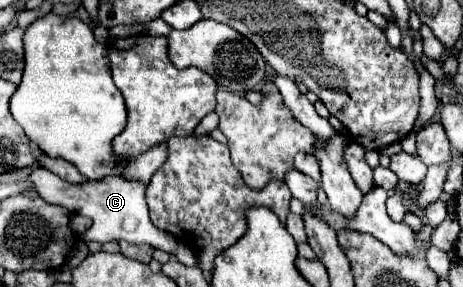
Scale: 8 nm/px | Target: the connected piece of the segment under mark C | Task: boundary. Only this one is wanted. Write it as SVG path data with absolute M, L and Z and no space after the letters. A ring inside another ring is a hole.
M35 168L27 176L27 180L31 182L33 192L37 192L45 202L65 206L69 212L81 214L81 216L87 216L93 220L93 226L83 234L85 242L95 240L95 242L103 244L109 240L127 240L131 244L149 244L153 248L159 248L163 252L177 256L177 260L185 266L197 264L195 248L187 246L185 242L181 242L153 226L153 222L149 220L149 208L147 208L147 200L145 200L147 186L141 184L139 180L133 182L123 176L113 176L113 178L101 180L101 182L85 182L83 186L77 186L77 184L69 184L69 182L61 180L47 168Z

